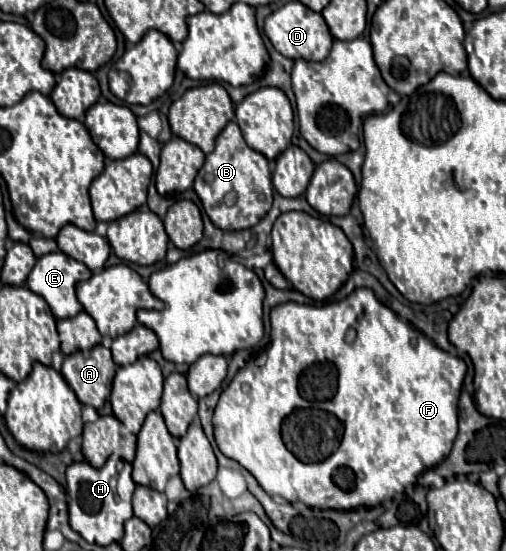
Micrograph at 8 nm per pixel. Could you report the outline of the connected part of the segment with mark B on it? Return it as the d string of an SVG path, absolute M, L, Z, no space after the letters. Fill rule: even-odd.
M227 123L215 141L215 149L207 155L205 165L195 177L195 193L201 199L201 205L207 217L219 229L251 229L261 217L271 209L273 203L273 183L267 159L251 149L237 123ZM233 195L233 197L231 197Z

